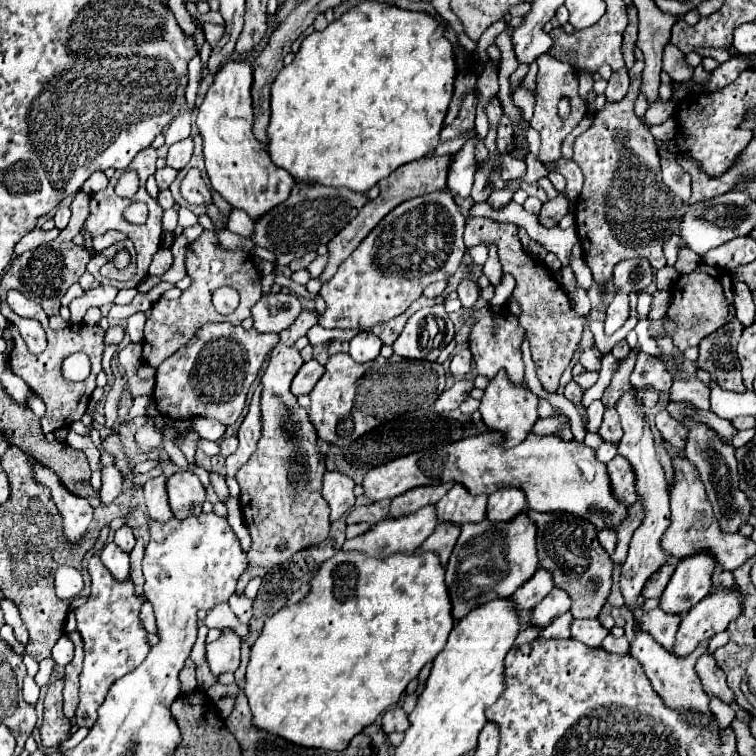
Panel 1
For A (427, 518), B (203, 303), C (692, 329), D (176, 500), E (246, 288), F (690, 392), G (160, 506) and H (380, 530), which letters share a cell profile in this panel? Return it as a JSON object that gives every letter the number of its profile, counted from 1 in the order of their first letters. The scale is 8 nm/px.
{"A":1,"B":2,"C":3,"D":4,"E":2,"F":5,"G":6,"H":1}

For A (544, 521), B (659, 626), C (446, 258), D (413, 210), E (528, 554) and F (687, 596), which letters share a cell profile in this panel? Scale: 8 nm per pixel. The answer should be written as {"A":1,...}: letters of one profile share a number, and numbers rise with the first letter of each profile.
{"A":1,"B":2,"C":3,"D":3,"E":4,"F":5}

